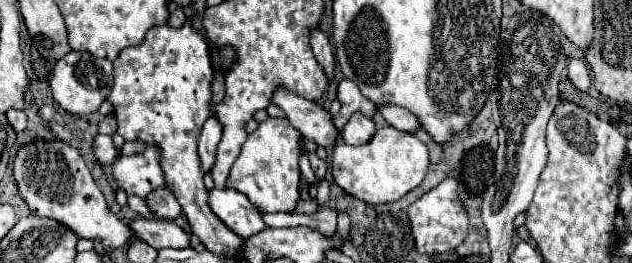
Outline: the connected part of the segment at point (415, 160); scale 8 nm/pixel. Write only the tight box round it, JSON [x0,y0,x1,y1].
[332,128,428,206]

